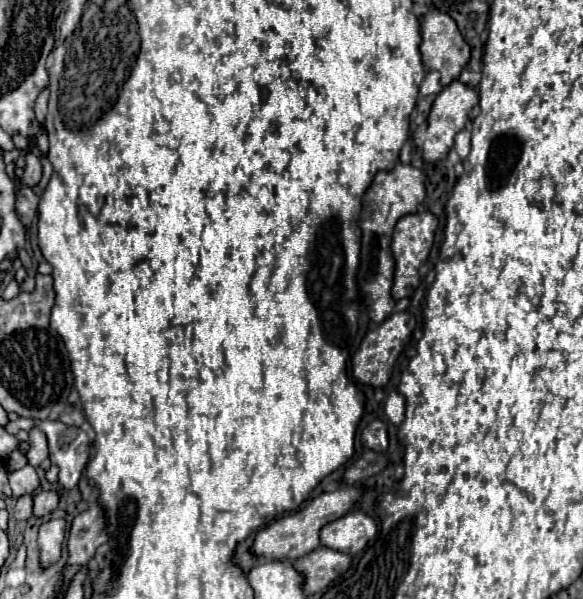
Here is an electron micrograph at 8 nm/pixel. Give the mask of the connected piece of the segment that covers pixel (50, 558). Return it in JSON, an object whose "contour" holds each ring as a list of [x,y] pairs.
{"contour":[[[50,519],[38,529],[38,551],[40,551],[40,567],[50,567],[60,559],[62,545],[66,535],[66,519]]]}

